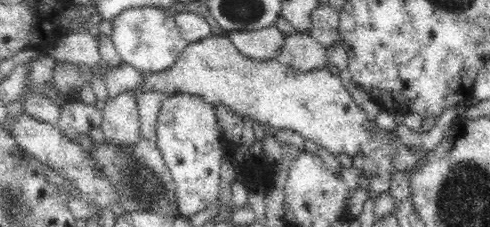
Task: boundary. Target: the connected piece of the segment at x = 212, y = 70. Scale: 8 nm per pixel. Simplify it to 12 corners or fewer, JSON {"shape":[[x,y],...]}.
{"shape":[[188,43],[132,93],[188,93],[334,156],[362,150],[376,179],[428,156],[372,140],[374,118],[326,67]]}

